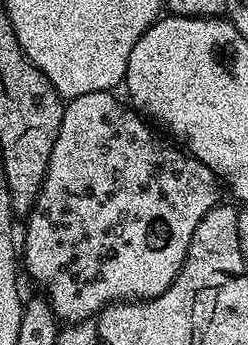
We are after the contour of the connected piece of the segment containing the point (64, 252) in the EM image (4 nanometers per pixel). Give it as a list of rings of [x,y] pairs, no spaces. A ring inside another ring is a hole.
[[[113,91],[84,94],[77,96],[63,107],[60,134],[56,134],[56,146],[52,146],[52,158],[48,162],[44,186],[25,221],[26,272],[36,283],[46,287],[45,299],[49,300],[55,316],[62,322],[89,321],[97,317],[111,302],[141,302],[162,296],[164,290],[178,277],[182,263],[186,261],[188,246],[192,242],[196,226],[200,224],[200,218],[204,218],[204,214],[208,214],[208,210],[212,210],[220,200],[218,196],[220,180],[216,173],[201,164],[196,157],[187,154],[181,147],[173,143],[165,144],[153,132],[155,129],[129,103],[121,104],[114,95]]]

